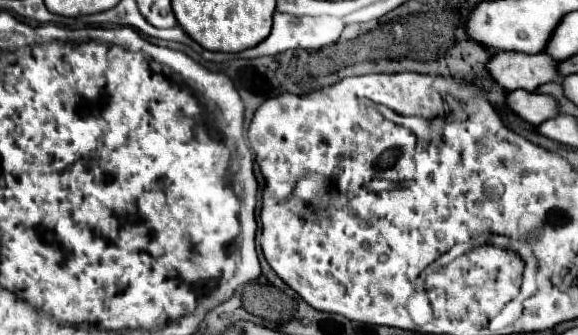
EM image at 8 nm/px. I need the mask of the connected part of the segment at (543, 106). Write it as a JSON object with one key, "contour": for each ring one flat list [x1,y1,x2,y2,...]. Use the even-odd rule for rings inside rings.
{"contour":[[515,89,509,93,509,107,525,121,541,125,543,121,559,115,559,105,551,95]]}

